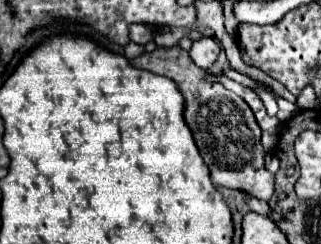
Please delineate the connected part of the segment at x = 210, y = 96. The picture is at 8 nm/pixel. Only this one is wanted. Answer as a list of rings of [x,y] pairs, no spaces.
[[[178,46],[170,50],[156,50],[150,54],[140,54],[130,60],[134,68],[148,70],[160,76],[166,76],[176,82],[180,94],[184,96],[184,122],[188,124],[194,142],[204,158],[206,166],[210,168],[212,182],[216,186],[226,186],[234,190],[244,190],[246,194],[268,202],[274,192],[274,176],[264,168],[264,148],[260,146],[260,126],[250,110],[250,106],[236,96],[234,92],[226,90],[222,84],[204,82],[206,72],[190,60],[186,50]]]

